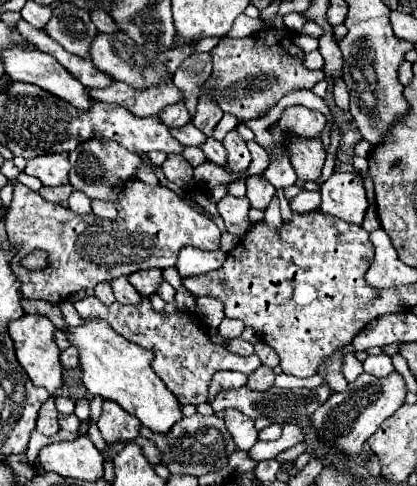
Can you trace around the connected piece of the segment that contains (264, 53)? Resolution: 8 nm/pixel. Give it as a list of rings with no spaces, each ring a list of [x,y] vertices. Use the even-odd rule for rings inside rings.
[[[280,30],[280,32],[266,32],[258,36],[248,36],[248,38],[222,38],[220,44],[212,50],[212,62],[214,62],[214,72],[202,86],[202,94],[208,90],[214,92],[214,100],[224,112],[234,114],[238,120],[250,120],[250,118],[260,118],[264,112],[268,112],[284,94],[292,90],[310,90],[318,80],[324,80],[324,72],[316,70],[310,72],[302,66],[304,52],[292,42],[292,32]]]

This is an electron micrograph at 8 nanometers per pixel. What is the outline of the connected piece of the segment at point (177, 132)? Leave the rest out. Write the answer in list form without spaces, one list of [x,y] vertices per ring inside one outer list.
[[[186,124],[184,128],[174,128],[170,132],[184,146],[200,146],[202,140],[206,140],[206,136],[202,132],[198,132],[198,128],[194,124]]]

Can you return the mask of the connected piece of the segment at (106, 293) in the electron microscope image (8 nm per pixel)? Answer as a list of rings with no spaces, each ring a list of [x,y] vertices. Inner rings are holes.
[[[102,282],[102,284],[98,284],[98,286],[94,288],[94,296],[96,296],[102,304],[112,304],[112,302],[116,302],[116,298],[114,298],[114,294],[112,294],[112,286],[110,286],[110,282]]]

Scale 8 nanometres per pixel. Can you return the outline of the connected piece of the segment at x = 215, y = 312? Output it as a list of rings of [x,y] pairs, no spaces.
[[[198,298],[196,314],[202,318],[202,322],[210,328],[218,328],[224,320],[224,304],[214,298]]]

